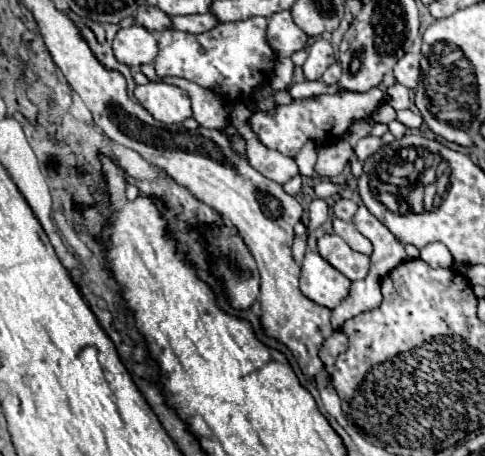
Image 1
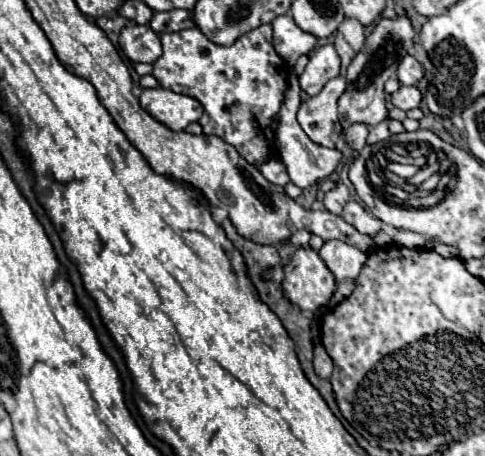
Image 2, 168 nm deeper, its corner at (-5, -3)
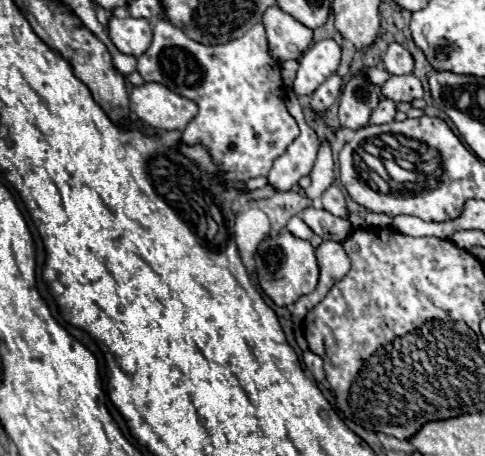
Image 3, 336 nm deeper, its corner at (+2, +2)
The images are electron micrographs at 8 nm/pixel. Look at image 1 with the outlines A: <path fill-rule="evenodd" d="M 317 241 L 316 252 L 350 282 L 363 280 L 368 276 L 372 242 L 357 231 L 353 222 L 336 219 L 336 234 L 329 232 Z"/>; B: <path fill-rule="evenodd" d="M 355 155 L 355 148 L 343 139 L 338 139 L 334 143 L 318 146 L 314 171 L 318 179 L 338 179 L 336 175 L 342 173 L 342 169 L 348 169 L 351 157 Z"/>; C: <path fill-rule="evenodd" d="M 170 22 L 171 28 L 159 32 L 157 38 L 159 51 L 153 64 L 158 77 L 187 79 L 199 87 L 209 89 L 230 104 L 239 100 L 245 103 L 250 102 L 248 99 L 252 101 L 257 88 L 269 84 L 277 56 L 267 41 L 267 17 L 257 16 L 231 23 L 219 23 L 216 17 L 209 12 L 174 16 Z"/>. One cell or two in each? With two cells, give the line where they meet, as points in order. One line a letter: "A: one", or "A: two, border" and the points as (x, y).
A: two, border (334, 234), (337, 234), (355, 250), (370, 256)
B: one
C: two, border (219, 23), (200, 33), (190, 33), (171, 28)

